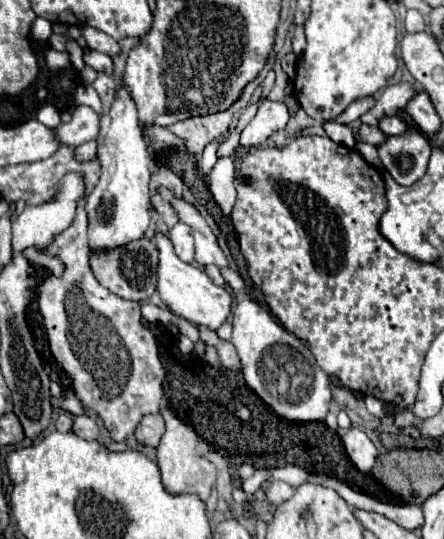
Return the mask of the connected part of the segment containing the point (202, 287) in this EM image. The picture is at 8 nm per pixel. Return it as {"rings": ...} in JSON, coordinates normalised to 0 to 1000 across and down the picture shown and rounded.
{"rings":[[[351,436],[342,443],[360,466],[360,492],[356,492],[356,544],[360,555],[378,566],[378,573],[405,588],[414,588],[428,599],[459,603],[477,614],[486,614],[523,581],[523,547],[509,532],[482,529],[459,499],[441,492],[423,492],[405,484],[392,469],[387,447],[374,436]]]}

